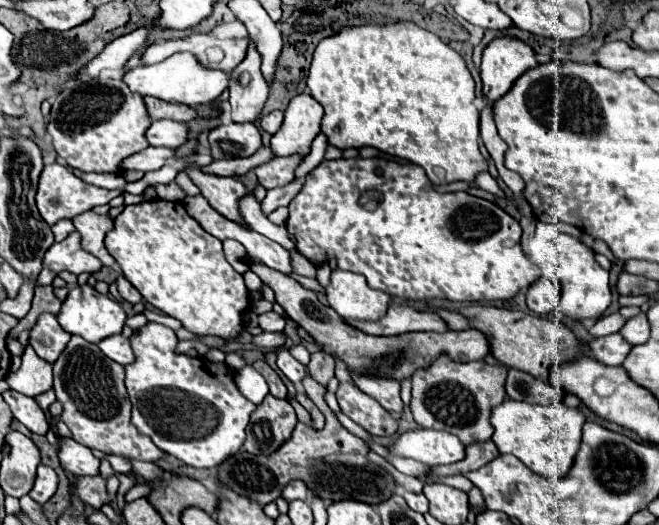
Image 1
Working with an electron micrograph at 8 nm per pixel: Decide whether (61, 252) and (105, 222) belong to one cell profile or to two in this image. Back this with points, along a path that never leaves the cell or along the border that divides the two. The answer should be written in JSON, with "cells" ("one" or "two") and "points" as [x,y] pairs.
{"cells":"two","points":[[76,230],[82,237],[81,245],[83,249],[97,257],[104,266]]}

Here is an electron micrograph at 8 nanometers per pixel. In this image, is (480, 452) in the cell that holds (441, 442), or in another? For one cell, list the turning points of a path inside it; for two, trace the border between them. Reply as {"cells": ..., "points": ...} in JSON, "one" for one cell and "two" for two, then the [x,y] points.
{"cells":"two","points":[[432,468],[435,468],[436,466],[455,464],[459,461],[464,460],[466,455],[466,446]]}

